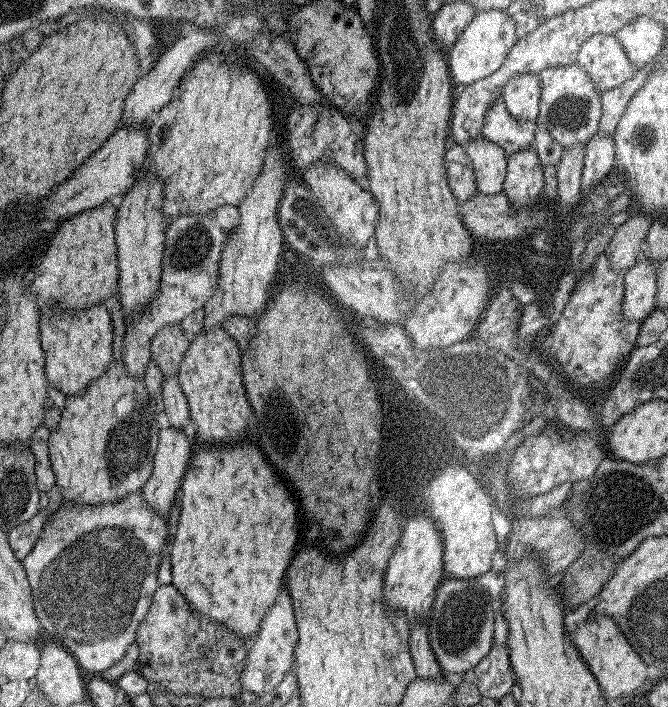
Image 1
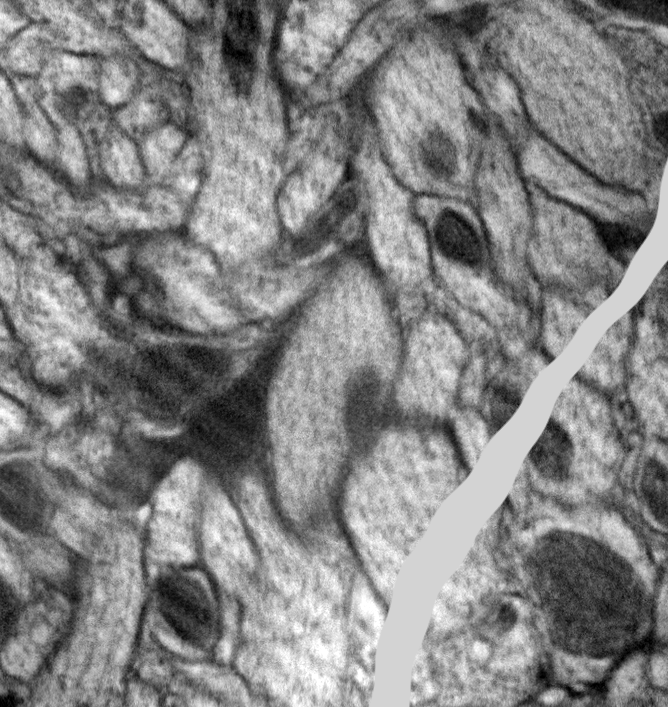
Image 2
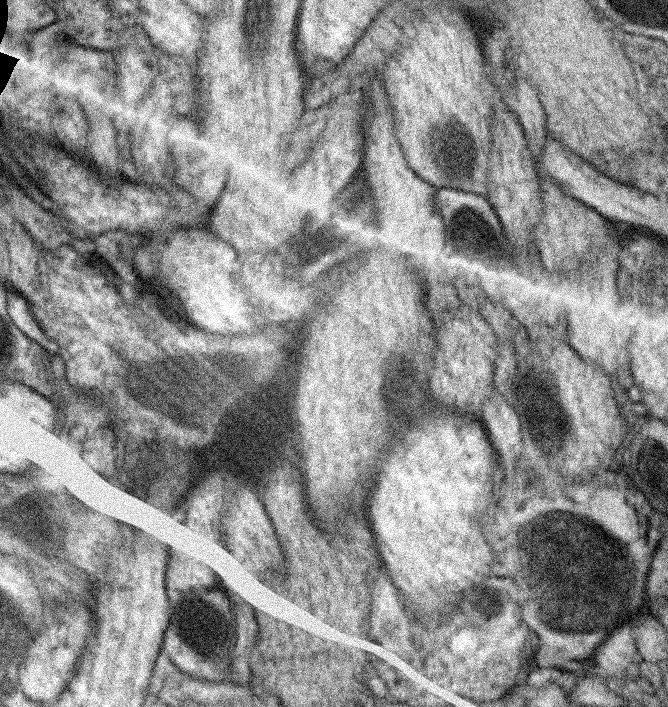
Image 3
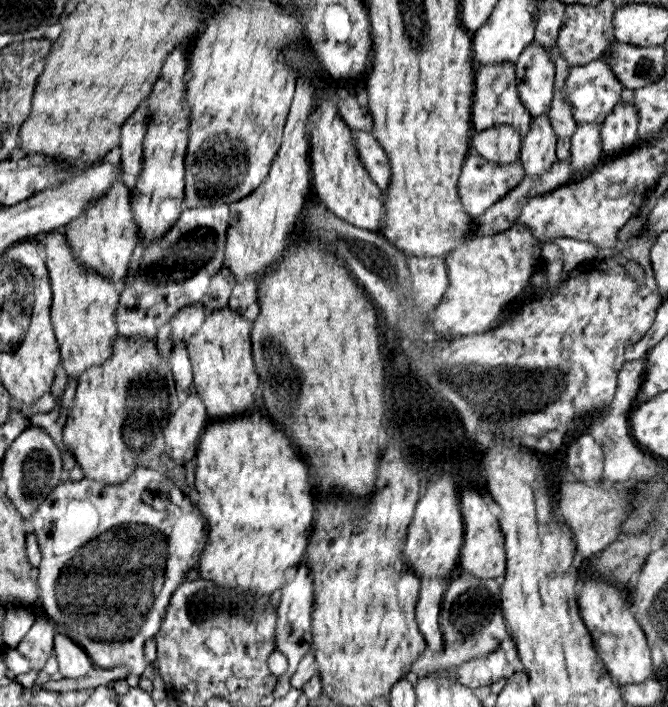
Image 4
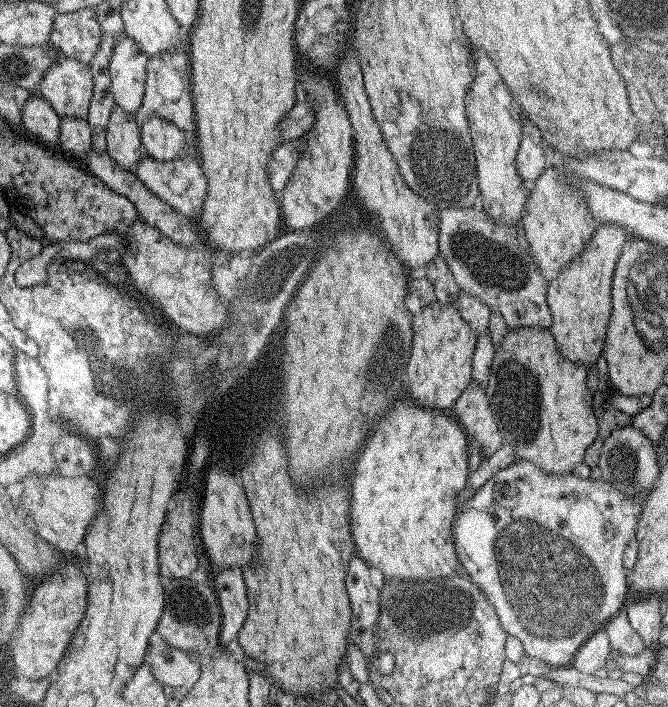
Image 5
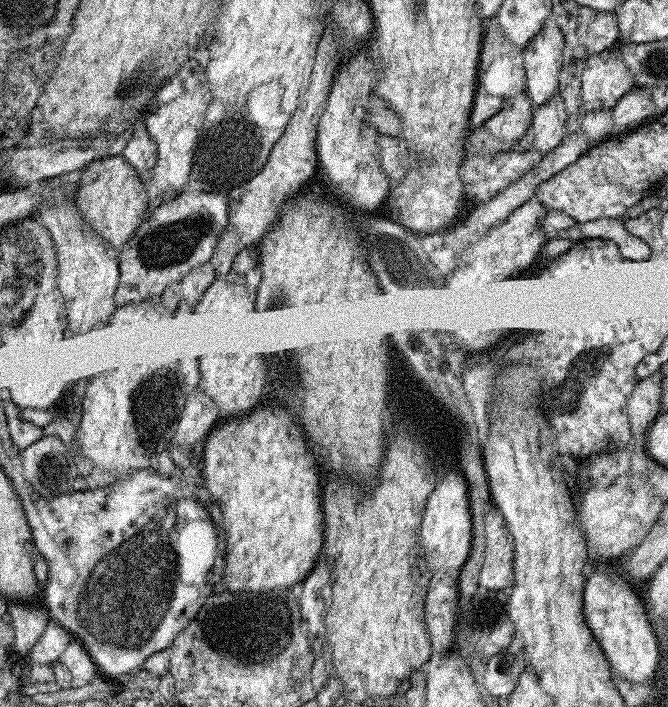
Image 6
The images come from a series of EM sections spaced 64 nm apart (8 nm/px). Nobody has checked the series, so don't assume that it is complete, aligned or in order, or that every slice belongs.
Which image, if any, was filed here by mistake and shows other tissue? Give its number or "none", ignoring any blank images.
none

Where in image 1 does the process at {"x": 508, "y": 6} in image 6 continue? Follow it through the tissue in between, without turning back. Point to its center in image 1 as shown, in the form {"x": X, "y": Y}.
{"x": 480, "y": 49}

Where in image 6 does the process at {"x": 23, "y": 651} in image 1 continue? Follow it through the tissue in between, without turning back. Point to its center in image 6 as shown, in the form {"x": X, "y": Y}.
{"x": 48, "y": 651}

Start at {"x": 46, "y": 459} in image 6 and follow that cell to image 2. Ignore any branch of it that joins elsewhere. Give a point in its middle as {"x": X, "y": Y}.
{"x": 666, "y": 496}

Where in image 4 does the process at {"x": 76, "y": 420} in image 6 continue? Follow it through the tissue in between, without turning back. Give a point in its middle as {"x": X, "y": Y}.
{"x": 52, "y": 423}

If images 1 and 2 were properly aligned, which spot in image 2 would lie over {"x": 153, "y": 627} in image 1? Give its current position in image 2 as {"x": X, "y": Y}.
{"x": 535, "y": 638}

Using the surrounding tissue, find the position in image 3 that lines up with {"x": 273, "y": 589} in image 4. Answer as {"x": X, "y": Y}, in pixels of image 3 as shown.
{"x": 403, "y": 589}

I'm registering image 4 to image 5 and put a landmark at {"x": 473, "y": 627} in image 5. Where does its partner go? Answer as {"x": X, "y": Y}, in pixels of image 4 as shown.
{"x": 194, "y": 627}

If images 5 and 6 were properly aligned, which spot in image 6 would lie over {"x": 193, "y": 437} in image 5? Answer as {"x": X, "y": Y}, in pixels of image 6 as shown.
{"x": 476, "y": 451}

